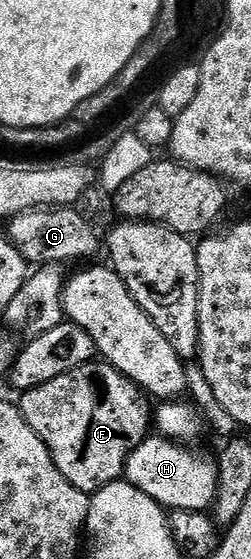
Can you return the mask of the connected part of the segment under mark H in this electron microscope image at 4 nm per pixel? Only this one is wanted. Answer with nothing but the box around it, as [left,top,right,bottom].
[124,437,221,512]

